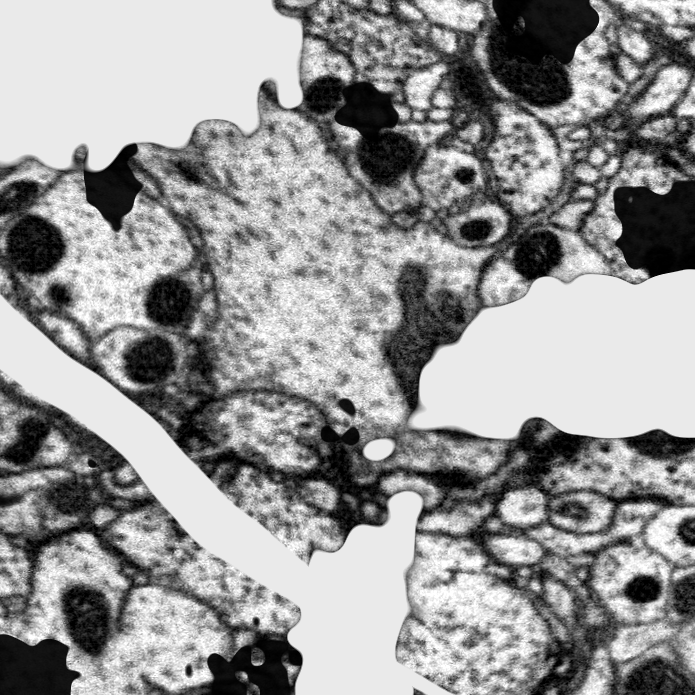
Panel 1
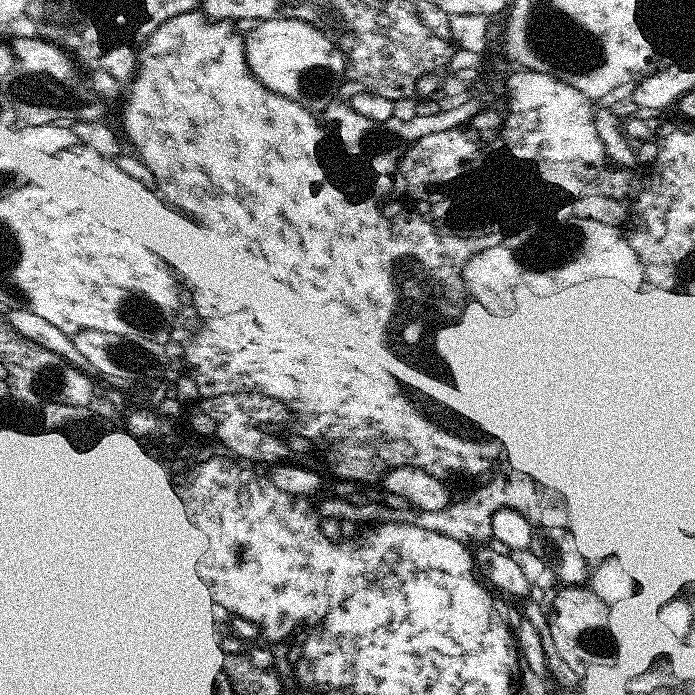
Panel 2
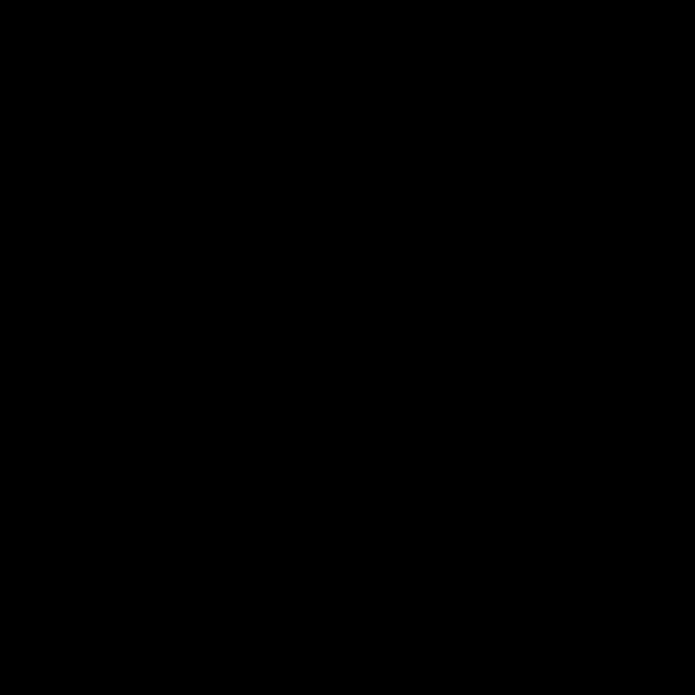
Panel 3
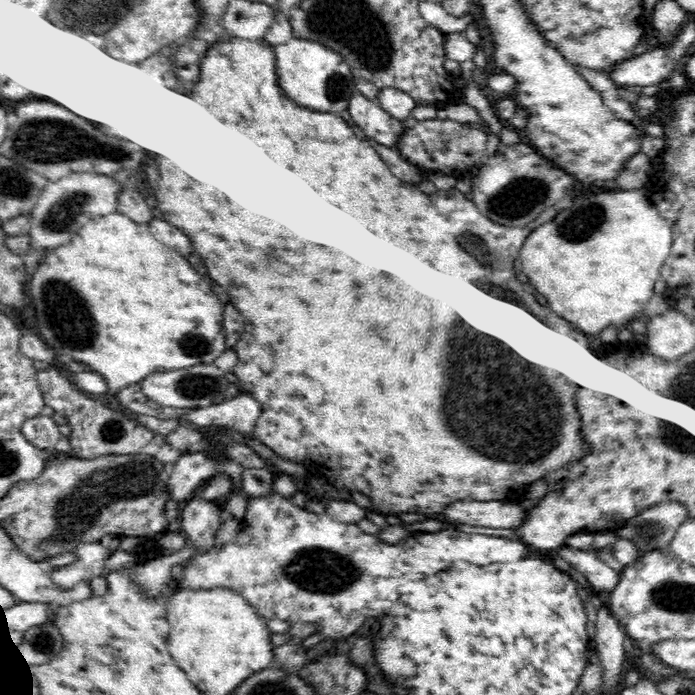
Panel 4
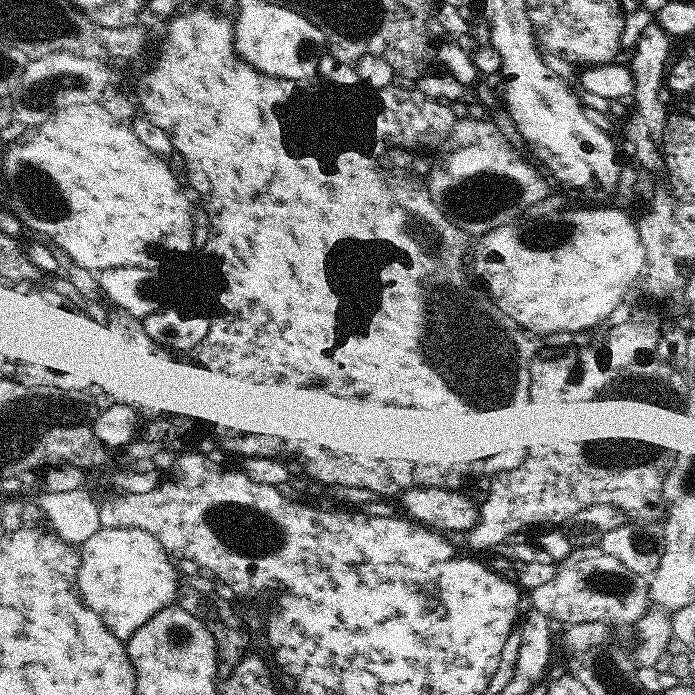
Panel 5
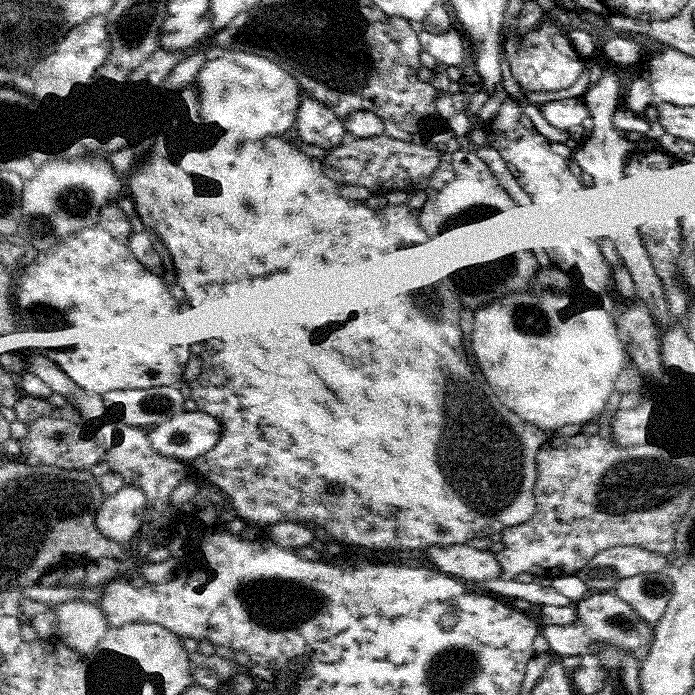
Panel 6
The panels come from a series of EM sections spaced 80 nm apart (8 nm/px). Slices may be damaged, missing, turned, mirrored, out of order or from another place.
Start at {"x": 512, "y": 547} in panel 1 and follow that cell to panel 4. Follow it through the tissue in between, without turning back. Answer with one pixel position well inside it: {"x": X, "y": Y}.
{"x": 602, "y": 578}

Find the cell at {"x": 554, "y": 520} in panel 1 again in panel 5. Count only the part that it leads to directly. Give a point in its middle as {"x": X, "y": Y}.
{"x": 586, "y": 527}

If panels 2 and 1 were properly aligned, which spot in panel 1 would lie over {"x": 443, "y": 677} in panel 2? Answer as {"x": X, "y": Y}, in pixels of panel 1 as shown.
{"x": 464, "y": 674}

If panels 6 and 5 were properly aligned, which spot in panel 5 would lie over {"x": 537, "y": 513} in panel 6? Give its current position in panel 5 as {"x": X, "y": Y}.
{"x": 528, "y": 463}

